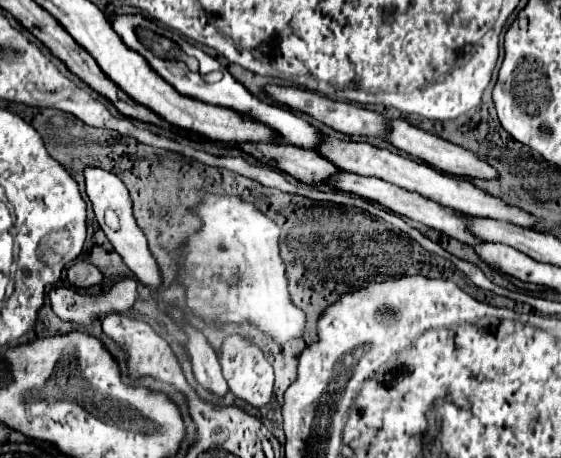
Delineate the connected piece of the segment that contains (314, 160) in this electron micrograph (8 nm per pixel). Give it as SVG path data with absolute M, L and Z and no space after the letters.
M241 143L237 145L245 153L251 153L261 163L285 171L301 183L325 185L329 173L339 173L331 161L321 157L317 151L297 149L293 145L269 145L269 143Z

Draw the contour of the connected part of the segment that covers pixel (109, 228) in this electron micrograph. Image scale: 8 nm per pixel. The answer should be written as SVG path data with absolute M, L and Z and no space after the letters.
M85 167L83 171L85 177L85 187L87 187L87 197L93 203L93 211L95 217L101 225L101 229L105 231L105 235L109 237L111 245L115 247L115 251L123 257L125 265L135 273L135 277L151 287L157 287L161 283L161 275L159 275L159 267L153 259L153 255L147 249L147 239L141 233L141 229L137 227L135 219L133 219L133 211L131 211L131 199L129 199L129 191L123 185L123 181L99 167Z

